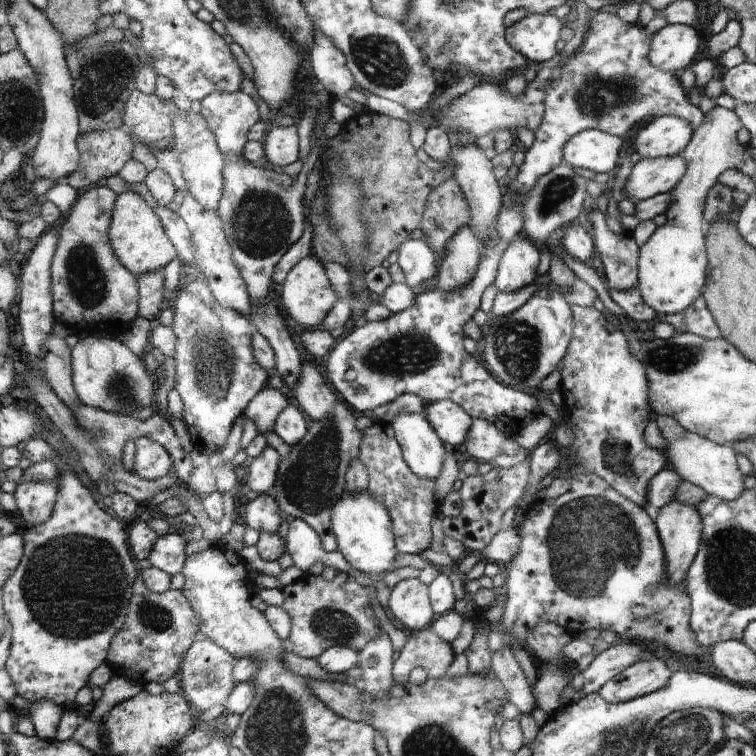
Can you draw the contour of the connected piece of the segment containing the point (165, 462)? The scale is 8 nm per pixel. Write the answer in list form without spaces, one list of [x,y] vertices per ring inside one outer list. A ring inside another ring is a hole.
[[[148,437],[136,439],[133,472],[142,479],[156,480],[162,478],[172,470],[174,462],[172,455],[156,441],[149,440]]]

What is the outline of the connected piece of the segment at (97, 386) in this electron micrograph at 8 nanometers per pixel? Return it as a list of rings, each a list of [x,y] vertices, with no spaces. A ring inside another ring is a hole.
[[[80,335],[79,343],[73,349],[73,370],[77,394],[90,407],[138,418],[140,410],[153,405],[154,384],[152,377],[146,374],[145,362],[125,346],[120,336],[107,338],[105,335]]]

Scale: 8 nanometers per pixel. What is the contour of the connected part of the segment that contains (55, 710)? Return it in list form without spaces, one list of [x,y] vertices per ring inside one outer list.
[[[50,699],[30,702],[32,721],[35,723],[38,737],[47,740],[57,739],[66,708]]]

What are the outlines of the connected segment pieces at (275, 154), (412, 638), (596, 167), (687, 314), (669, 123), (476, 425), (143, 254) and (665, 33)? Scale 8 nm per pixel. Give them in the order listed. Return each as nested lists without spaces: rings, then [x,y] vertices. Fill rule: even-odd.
[[[295,123],[291,126],[271,128],[263,146],[268,166],[278,165],[283,168],[298,160],[298,134],[296,134],[296,128]]]
[[[424,628],[408,634],[406,644],[400,651],[400,656],[393,662],[392,676],[396,684],[406,683],[406,680],[416,668],[424,669],[427,678],[440,678],[446,674],[452,662],[450,642],[442,640],[436,630]]]
[[[597,129],[581,131],[566,144],[564,162],[592,172],[610,172],[620,160],[622,138]]]
[[[700,295],[692,306],[678,314],[660,314],[656,312],[656,322],[670,324],[676,332],[692,333],[708,340],[723,338],[713,313],[706,306],[705,298]]]
[[[663,115],[638,132],[635,152],[644,158],[678,156],[689,147],[693,136],[693,126],[681,117]]]
[[[480,418],[474,419],[472,430],[464,445],[470,456],[479,463],[492,464],[498,454],[516,456],[522,450],[512,436],[500,432],[493,422]]]
[[[132,191],[121,193],[118,196],[118,208],[113,209],[114,228],[109,229],[109,240],[114,240],[114,248],[118,248],[118,258],[130,273],[138,272],[138,277],[154,272],[164,266],[176,256],[177,248],[168,240],[161,218],[152,208]]]
[[[669,24],[653,36],[649,60],[658,69],[674,74],[689,68],[700,50],[698,36],[693,26]]]

